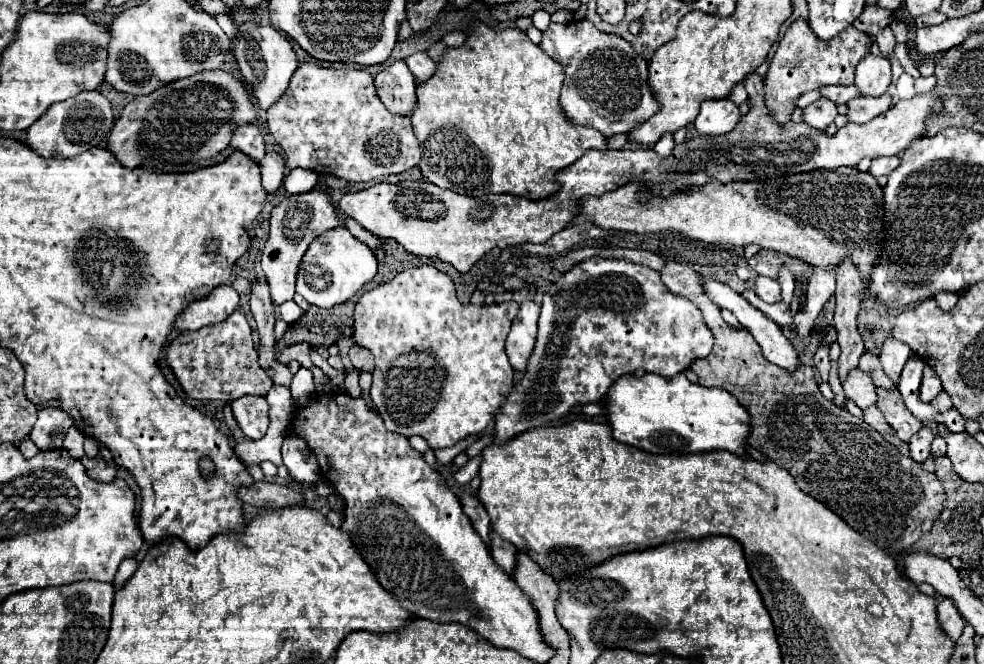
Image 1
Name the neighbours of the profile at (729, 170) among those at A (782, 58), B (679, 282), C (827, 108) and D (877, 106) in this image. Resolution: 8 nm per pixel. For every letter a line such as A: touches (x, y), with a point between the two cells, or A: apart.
A: touches (767, 108)
B: apart
C: touches (813, 126)
D: touches (871, 119)

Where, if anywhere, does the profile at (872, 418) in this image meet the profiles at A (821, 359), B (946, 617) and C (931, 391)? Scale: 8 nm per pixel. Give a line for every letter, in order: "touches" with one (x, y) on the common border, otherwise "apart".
A: apart
B: apart
C: apart

